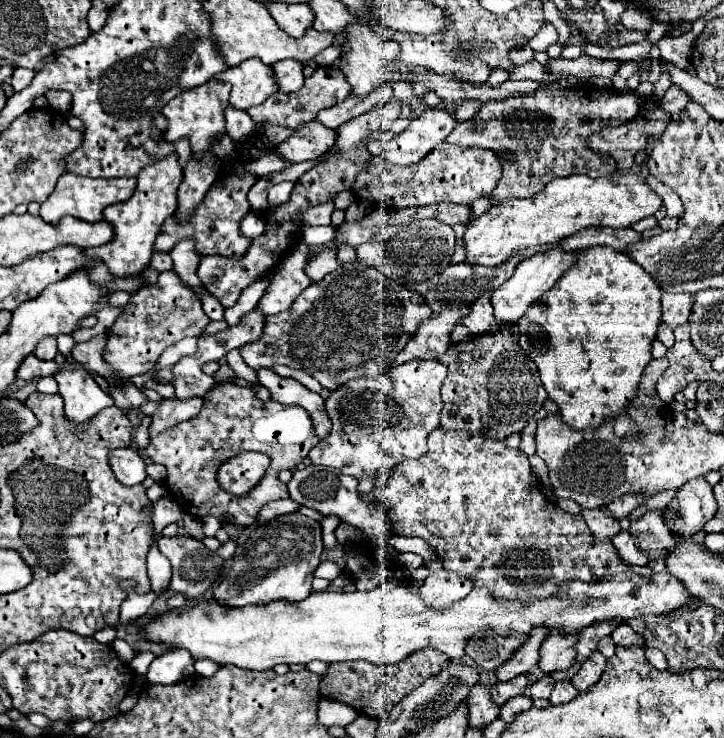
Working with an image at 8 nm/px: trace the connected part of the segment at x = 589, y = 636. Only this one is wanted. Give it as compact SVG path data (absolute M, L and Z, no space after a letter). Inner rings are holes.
M588 626L588 630L584 630L584 634L580 634L580 638L576 642L578 656L588 658L592 652L596 652L598 640L602 640L604 636L610 636L612 630L614 630L614 626Z

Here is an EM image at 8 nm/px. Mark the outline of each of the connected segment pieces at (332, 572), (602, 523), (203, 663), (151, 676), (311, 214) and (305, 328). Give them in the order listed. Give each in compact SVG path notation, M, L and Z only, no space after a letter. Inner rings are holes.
M322 560L318 570L314 572L316 578L324 578L324 580L334 580L336 576L340 576L340 568L334 564L334 562L328 562L328 560Z
M596 508L596 510L584 510L582 518L586 520L592 536L600 538L600 540L608 540L614 538L620 532L620 524L612 518L608 518L608 512L604 508Z
M196 660L196 672L198 672L200 676L210 678L210 676L214 676L220 668L222 668L222 666L220 666L220 664L214 664L212 660Z
M172 648L158 656L146 674L148 684L176 684L194 674L194 658L184 648Z
M333 200L309 208L303 215L302 225L322 226L331 224L331 214L334 211Z
M342 268L310 284L294 304L266 318L264 338L240 348L244 362L254 368L286 364L316 378L322 388L336 390L354 378L374 378L382 360L392 360L432 310L422 294L398 286L374 268ZM366 368L366 370L358 370Z

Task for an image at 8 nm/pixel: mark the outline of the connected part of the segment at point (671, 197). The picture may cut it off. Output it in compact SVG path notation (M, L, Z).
M648 176L648 184L656 192L660 192L660 198L664 200L664 208L666 208L666 216L668 218L680 218L684 214L682 200L680 200L680 196L674 190L670 190L668 186L664 186L662 182L656 182L656 178L652 178L652 176Z

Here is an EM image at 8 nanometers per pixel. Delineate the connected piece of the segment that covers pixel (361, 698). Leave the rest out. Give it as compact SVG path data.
M418 650L416 654L408 656L404 662L392 664L392 666L376 666L372 662L336 662L330 666L326 678L320 682L320 694L330 700L344 702L352 706L358 714L386 720L390 710L408 696L414 688L418 688L426 678L438 674L444 666L450 664L450 658L444 658L444 654L436 650Z

